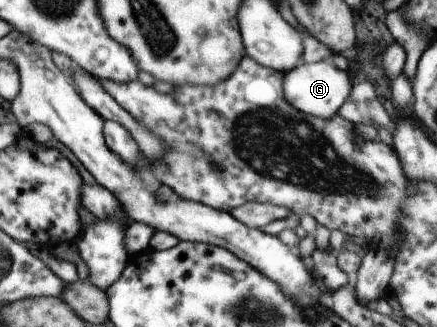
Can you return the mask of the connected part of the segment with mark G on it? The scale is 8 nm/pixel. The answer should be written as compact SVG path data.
M301 59L297 67L284 74L284 98L303 113L323 119L332 118L350 98L353 83L349 73L337 68L331 61L308 64Z

